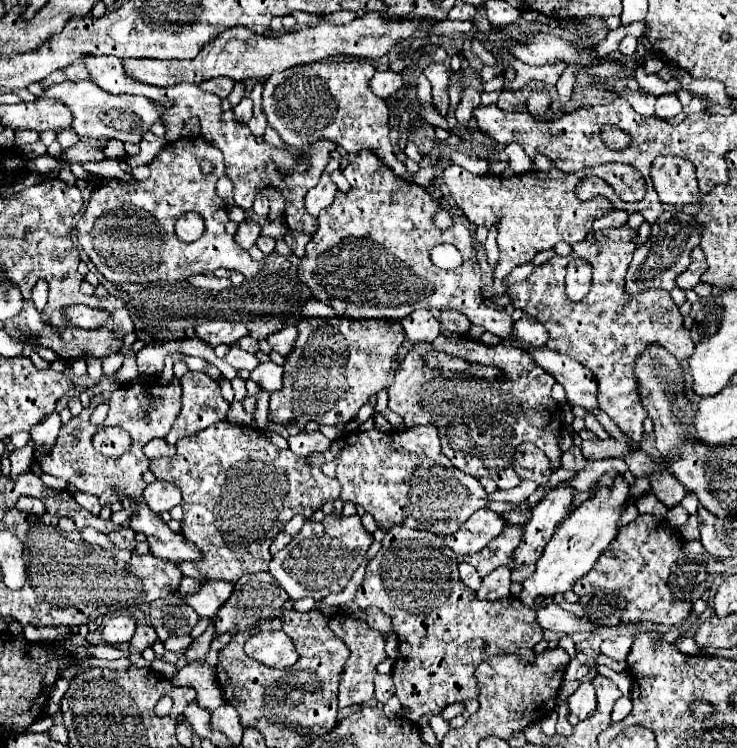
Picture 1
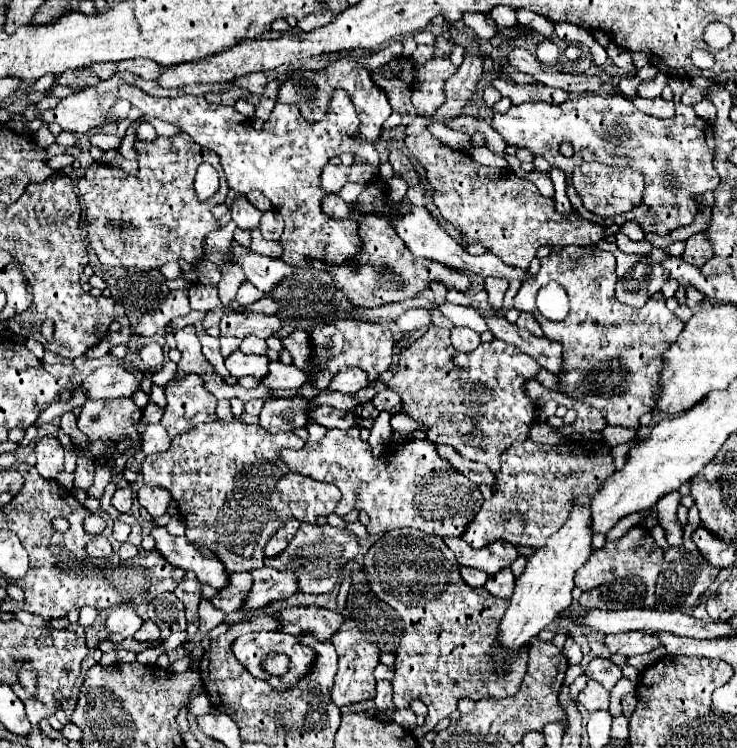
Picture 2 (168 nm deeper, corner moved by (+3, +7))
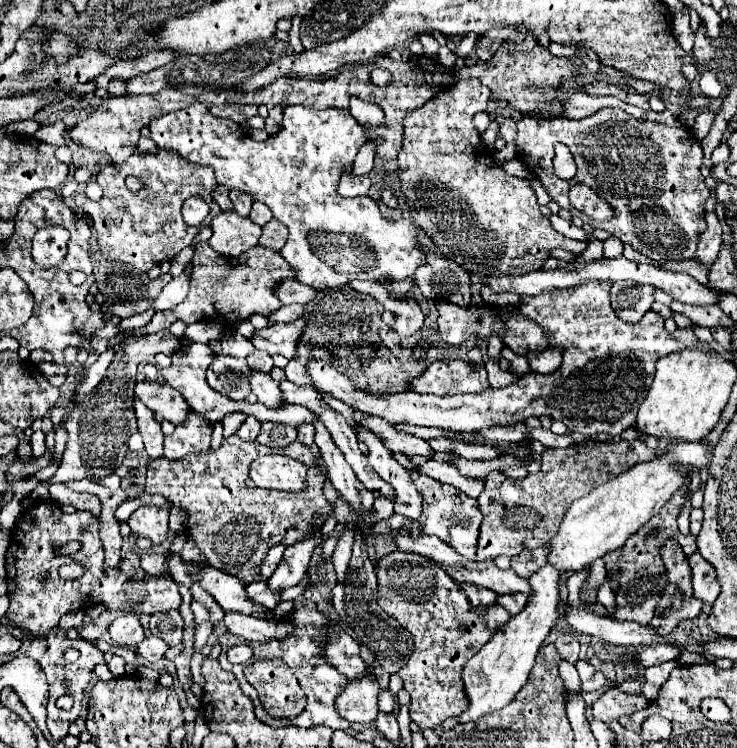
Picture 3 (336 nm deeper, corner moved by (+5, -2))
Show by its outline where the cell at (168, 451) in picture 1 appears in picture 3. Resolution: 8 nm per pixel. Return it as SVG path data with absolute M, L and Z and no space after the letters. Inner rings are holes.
M135 400L135 414L137 414L137 424L139 424L139 432L143 436L147 454L151 458L161 458L163 456L161 424L153 418L153 412L141 400Z

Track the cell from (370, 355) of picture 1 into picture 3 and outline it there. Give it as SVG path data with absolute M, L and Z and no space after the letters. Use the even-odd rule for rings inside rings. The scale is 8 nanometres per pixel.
M263 422L257 442L263 446L269 446L269 448L285 448L291 442L295 442L295 438L297 438L297 430L293 426Z

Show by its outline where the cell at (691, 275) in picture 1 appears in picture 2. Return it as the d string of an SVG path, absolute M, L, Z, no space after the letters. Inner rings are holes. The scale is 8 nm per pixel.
M693 235L685 241L685 251L681 255L681 259L685 259L687 263L695 265L695 267L703 267L703 263L707 263L707 259L711 259L713 249L709 247L709 241L705 239L705 235Z

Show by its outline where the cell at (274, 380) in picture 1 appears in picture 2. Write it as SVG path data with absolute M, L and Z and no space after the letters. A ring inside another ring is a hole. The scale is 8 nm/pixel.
M281 361L269 363L269 373L261 379L261 383L269 389L299 389L305 383L311 383L313 379L297 369L295 365L285 365Z

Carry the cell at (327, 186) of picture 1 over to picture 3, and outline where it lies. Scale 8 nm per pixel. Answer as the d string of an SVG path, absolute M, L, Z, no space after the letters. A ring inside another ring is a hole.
M343 174L341 182L339 182L339 194L347 196L347 198L355 198L355 196L367 196L371 188L371 180L369 176L351 176L351 174Z

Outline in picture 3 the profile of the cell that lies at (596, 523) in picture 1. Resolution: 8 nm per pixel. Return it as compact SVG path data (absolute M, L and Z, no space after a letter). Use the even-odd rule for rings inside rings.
M551 564L541 568L529 578L529 584L533 588L533 596L529 598L527 608L519 616L513 616L495 636L465 664L463 668L463 688L467 696L467 710L457 718L461 724L479 720L487 712L501 710L507 706L515 694L527 684L527 676L535 664L535 656L547 638L549 630L555 626L555 622L561 618L559 608L559 582L565 580L563 574L557 574Z

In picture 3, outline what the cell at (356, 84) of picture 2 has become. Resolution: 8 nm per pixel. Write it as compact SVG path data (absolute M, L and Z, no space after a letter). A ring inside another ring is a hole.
M351 100L351 114L355 120L363 124L381 124L383 122L383 110L375 108L375 104L363 104L363 100Z

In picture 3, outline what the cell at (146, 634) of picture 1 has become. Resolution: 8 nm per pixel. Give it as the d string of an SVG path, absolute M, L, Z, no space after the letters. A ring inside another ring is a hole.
M147 636L147 638L137 646L137 654L139 654L145 662L149 662L149 664L157 662L167 650L169 650L169 644L163 642L163 640L157 638L157 636Z

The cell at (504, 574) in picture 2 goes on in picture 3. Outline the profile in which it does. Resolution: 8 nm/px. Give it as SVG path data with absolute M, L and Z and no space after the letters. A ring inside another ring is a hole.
M515 592L511 596L497 596L497 604L501 604L503 608L507 608L511 612L511 616L519 614L527 606L527 602L529 602L529 598L523 596L523 594L519 594L519 592Z

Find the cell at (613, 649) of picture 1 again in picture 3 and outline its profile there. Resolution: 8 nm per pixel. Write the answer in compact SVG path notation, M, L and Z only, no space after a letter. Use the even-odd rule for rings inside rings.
M663 642L643 646L641 652L637 654L639 664L645 666L645 668L649 668L653 664L663 664L663 662L669 662L669 660L677 660L677 658L679 658L679 648L673 646L673 644L663 644Z

